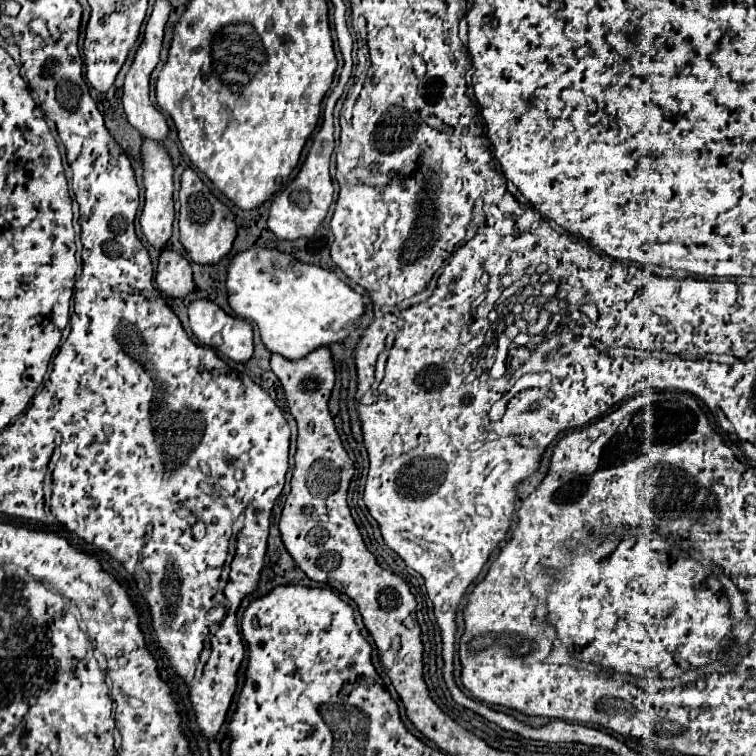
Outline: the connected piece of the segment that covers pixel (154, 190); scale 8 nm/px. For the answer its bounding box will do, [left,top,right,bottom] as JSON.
[140,140,174,250]

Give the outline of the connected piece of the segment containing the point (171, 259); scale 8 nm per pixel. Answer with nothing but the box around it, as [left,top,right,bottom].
[156,250,194,298]

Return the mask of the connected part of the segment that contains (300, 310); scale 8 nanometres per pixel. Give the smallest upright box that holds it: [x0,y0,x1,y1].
[228,248,364,360]

